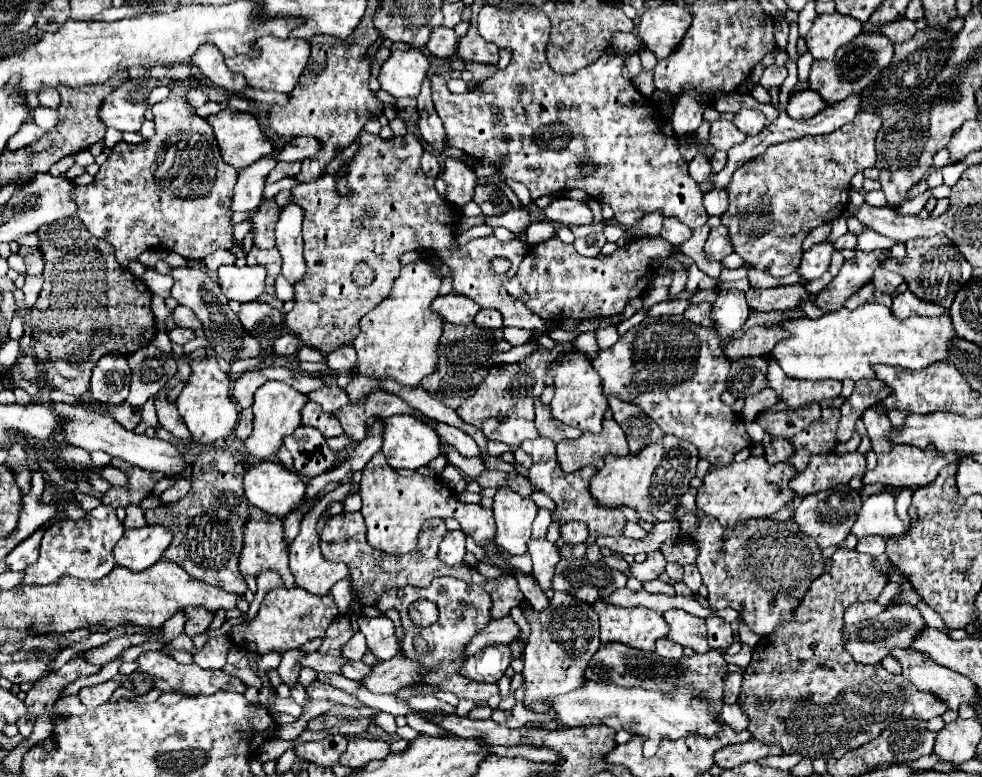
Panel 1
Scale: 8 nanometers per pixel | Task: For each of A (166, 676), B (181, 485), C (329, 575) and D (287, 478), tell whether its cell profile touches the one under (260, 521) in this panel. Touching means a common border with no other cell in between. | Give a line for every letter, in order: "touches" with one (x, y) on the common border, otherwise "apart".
A: apart
B: apart
C: touches (289, 567)
D: touches (266, 511)

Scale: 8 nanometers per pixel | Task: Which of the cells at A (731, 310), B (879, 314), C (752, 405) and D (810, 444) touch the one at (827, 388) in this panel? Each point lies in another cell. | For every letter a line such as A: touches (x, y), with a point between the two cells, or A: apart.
A: apart
B: touches (799, 378)
C: touches (776, 392)
D: touches (829, 398)

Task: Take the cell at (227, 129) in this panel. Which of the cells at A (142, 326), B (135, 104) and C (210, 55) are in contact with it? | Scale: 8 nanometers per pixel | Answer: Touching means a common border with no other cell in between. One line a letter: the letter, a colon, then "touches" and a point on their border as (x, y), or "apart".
A: apart
B: apart
C: apart

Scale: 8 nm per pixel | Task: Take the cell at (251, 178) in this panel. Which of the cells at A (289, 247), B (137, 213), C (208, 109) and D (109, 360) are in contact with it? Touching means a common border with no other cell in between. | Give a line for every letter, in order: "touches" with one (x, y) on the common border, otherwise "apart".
A: apart
B: touches (232, 193)
C: apart
D: apart

